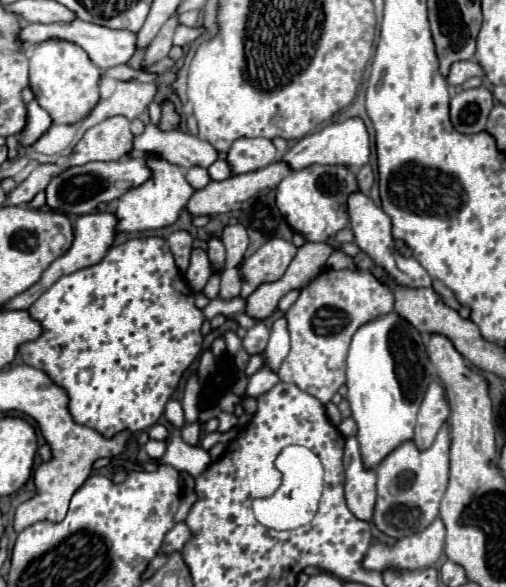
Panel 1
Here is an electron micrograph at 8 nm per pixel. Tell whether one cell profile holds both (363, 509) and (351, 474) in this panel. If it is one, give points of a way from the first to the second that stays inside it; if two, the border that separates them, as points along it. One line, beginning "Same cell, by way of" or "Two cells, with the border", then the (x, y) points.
Same cell, by way of (356, 506), (356, 490)

